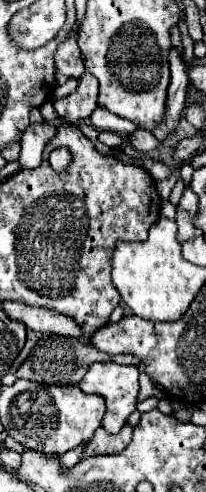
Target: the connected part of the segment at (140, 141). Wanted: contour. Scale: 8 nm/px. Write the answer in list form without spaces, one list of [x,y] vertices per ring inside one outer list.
[[[136,129],[136,133],[128,135],[128,143],[130,143],[134,149],[146,153],[146,151],[158,147],[160,141],[158,141],[150,131],[146,131],[146,129]]]

